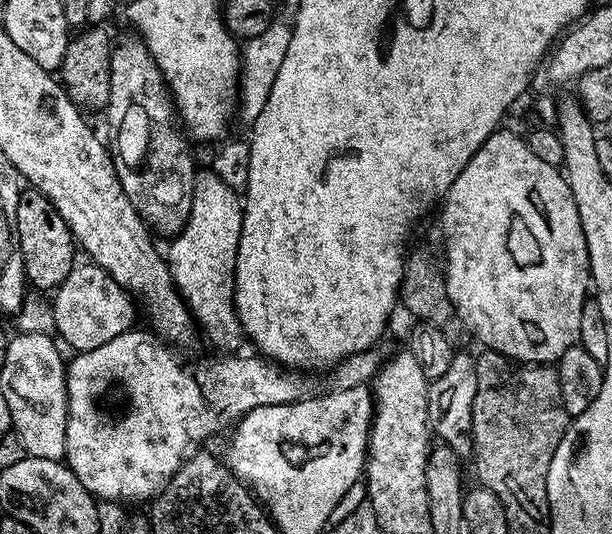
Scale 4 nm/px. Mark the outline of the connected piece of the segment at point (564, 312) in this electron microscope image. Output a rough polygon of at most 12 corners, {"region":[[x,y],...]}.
{"region":[[497,130],[444,208],[469,337],[559,361],[590,298],[560,168]]}

